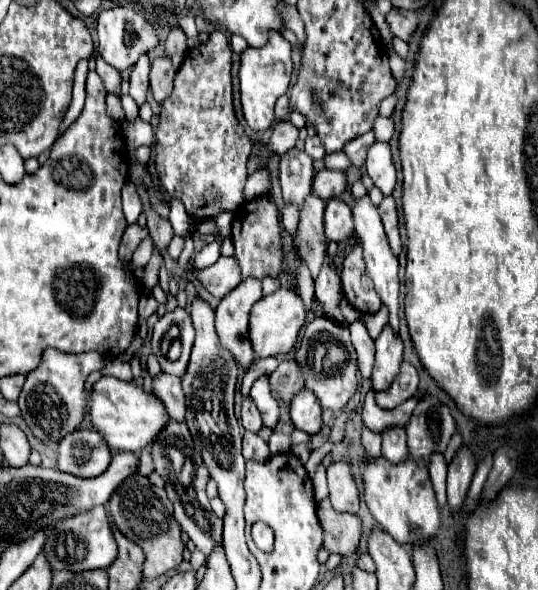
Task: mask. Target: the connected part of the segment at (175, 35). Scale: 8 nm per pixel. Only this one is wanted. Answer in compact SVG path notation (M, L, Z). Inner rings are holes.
M173 26L169 36L165 38L165 54L167 56L173 56L173 54L179 54L183 56L187 52L187 38L185 38L185 32L181 26Z

